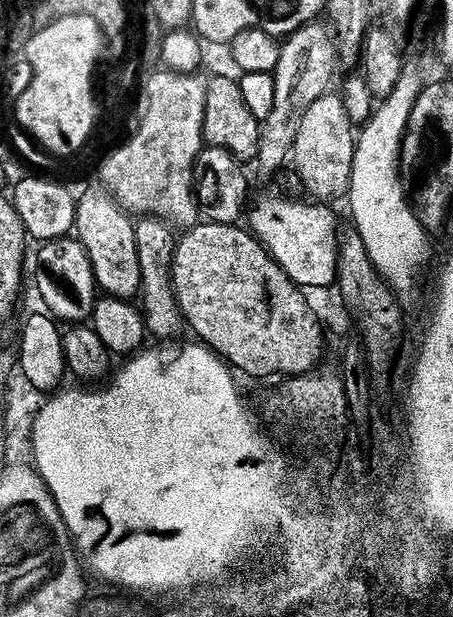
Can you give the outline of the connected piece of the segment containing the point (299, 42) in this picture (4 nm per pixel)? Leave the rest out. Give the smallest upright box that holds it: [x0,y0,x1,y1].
[256,25,335,172]

